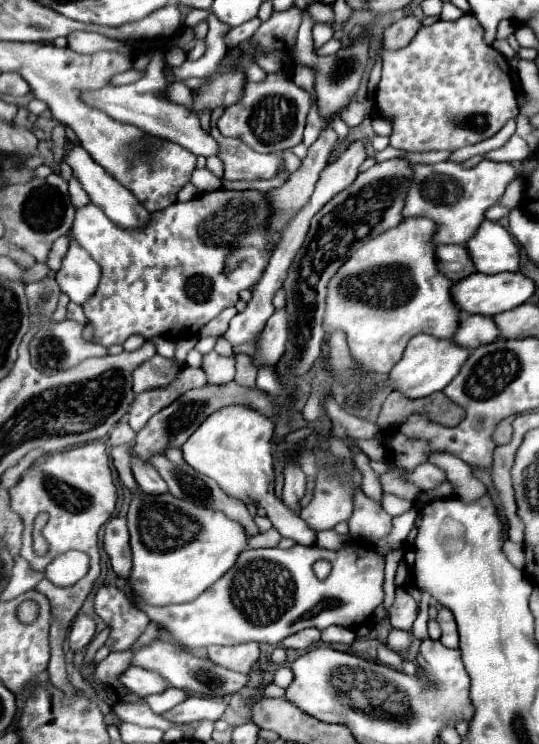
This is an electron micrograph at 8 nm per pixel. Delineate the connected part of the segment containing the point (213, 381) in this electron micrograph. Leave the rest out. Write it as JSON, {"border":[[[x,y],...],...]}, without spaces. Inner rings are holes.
{"border":[[[216,351],[204,357],[202,369],[210,385],[226,385],[234,379],[234,357],[222,357]]]}

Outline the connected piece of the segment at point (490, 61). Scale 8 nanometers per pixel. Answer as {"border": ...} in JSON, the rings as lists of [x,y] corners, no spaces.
{"border":[[[466,13],[464,17],[460,17],[458,21],[436,21],[434,25],[428,25],[428,27],[422,27],[418,31],[418,35],[412,39],[412,43],[400,51],[384,51],[382,53],[382,79],[378,83],[378,89],[376,89],[376,107],[382,115],[388,115],[388,117],[394,117],[394,125],[392,125],[392,147],[396,149],[402,149],[402,151],[440,151],[440,149],[448,149],[448,151],[456,151],[460,147],[466,147],[466,145],[474,145],[478,141],[484,141],[488,137],[492,137],[494,133],[498,133],[508,119],[516,117],[518,115],[518,103],[516,103],[516,89],[514,89],[514,95],[512,95],[512,77],[510,77],[510,65],[508,61],[496,51],[492,49],[490,45],[484,43],[482,39],[484,35],[484,29],[480,27],[480,23],[476,21],[474,15]]]}

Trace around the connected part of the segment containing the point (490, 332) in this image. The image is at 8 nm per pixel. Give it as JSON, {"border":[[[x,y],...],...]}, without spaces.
{"border":[[[470,315],[460,319],[460,329],[456,329],[452,341],[464,349],[476,349],[480,345],[492,343],[498,339],[498,329],[490,317]]]}

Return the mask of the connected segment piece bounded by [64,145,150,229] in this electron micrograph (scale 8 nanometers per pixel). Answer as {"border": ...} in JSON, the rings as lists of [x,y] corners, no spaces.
{"border":[[[74,145],[70,151],[64,153],[64,161],[72,167],[74,177],[80,181],[82,189],[88,193],[90,201],[100,205],[104,209],[104,213],[120,227],[124,229],[134,229],[134,227],[144,227],[144,223],[148,221],[150,213],[136,201],[136,197],[132,197],[132,193],[128,189],[124,189],[104,167],[100,167],[90,155],[88,151],[84,151],[80,145]]]}

